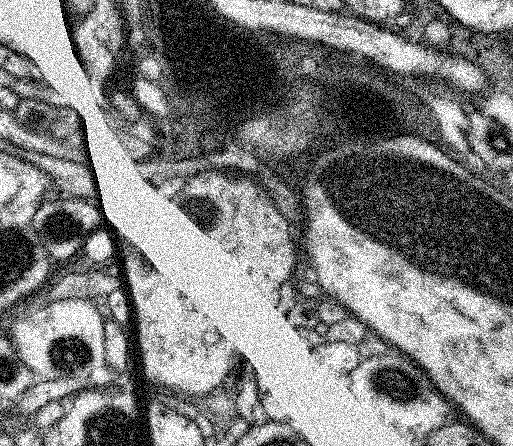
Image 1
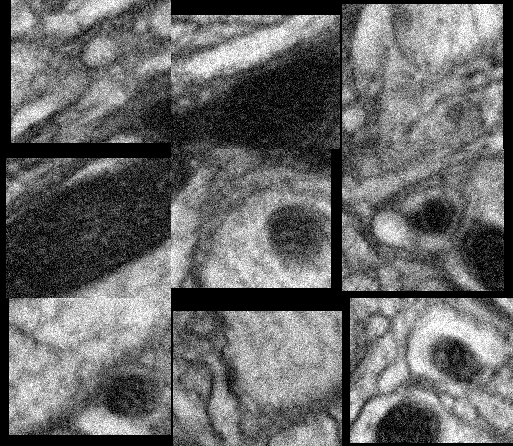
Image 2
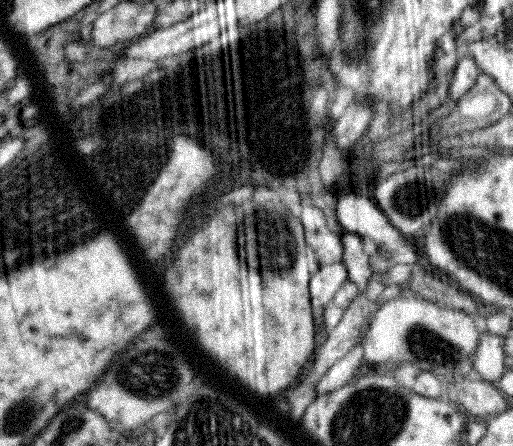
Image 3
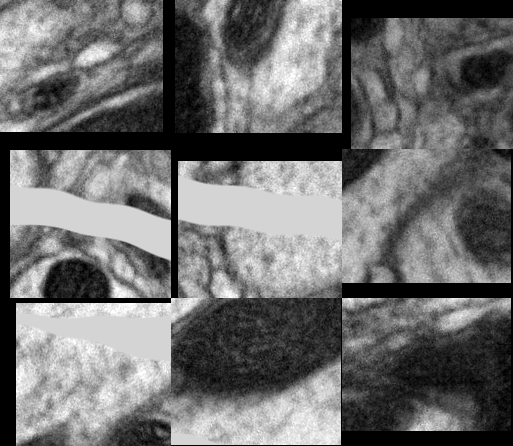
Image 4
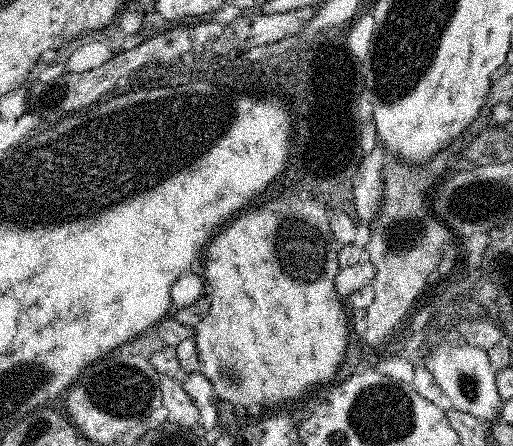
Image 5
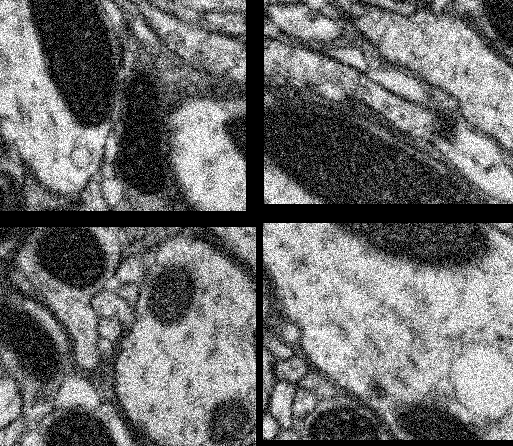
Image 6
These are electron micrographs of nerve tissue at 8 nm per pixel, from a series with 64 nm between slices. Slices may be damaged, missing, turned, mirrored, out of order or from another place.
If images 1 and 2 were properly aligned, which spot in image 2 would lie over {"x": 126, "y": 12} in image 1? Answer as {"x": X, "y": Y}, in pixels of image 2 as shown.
{"x": 368, "y": 42}

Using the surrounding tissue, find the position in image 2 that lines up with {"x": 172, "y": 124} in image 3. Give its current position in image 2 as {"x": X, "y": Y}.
{"x": 221, "y": 143}

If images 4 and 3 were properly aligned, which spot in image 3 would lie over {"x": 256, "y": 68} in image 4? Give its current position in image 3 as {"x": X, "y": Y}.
{"x": 371, "y": 87}

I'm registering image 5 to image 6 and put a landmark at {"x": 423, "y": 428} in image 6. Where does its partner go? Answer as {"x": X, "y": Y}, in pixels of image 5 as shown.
{"x": 47, "y": 379}

